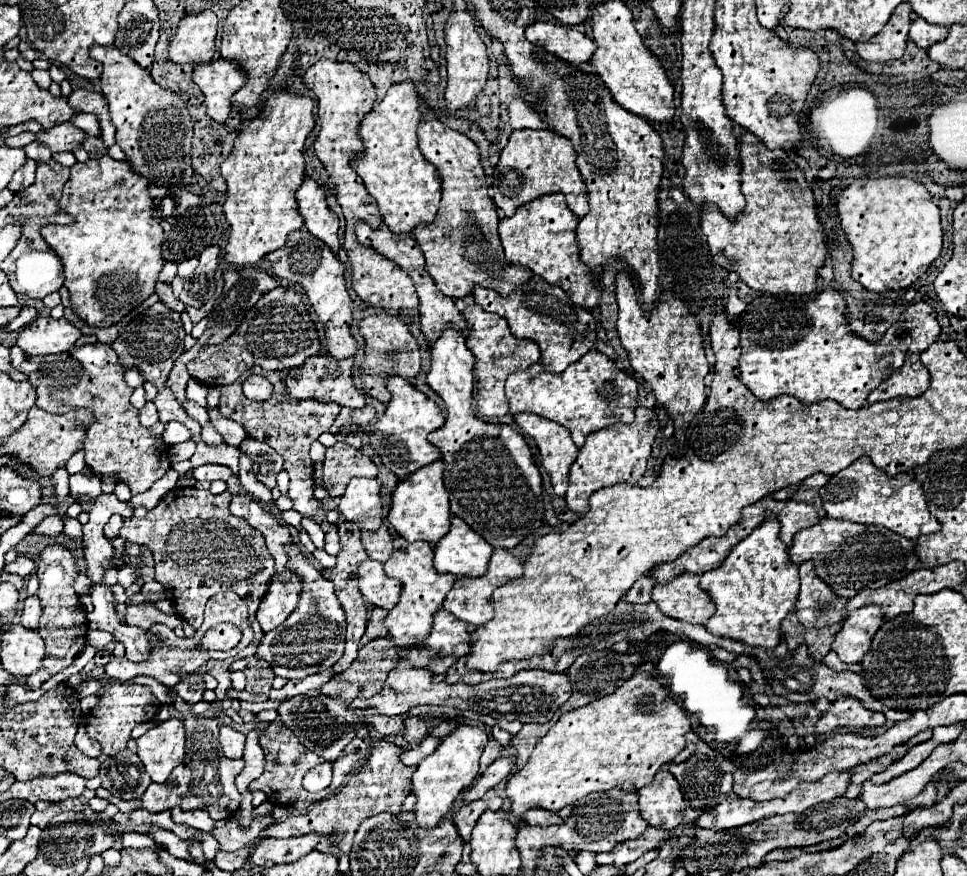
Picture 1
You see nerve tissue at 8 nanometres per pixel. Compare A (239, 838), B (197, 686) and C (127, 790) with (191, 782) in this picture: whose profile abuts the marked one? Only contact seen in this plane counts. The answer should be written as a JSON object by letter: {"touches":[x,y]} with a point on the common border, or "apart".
{"A":{"touches":[225,818]},"B":{"touches":[181,698]},"C":{"touches":[145,790]}}

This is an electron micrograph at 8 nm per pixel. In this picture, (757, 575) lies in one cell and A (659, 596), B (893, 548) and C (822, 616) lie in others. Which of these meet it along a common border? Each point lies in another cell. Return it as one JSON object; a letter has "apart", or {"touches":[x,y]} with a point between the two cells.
{"A":{"touches":[710,596]},"B":{"touches":[789,558]},"C":{"touches":[798,592]}}

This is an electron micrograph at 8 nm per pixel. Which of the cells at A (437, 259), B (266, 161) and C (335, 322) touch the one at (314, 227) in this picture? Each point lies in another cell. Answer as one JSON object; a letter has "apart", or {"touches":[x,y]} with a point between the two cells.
{"A":"apart","B":{"touches":[297,202]},"C":{"touches":[319,239]}}

